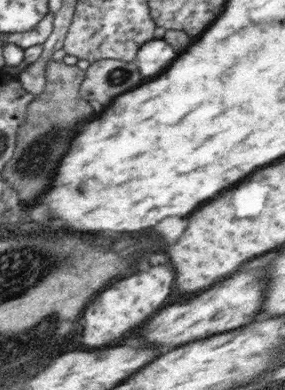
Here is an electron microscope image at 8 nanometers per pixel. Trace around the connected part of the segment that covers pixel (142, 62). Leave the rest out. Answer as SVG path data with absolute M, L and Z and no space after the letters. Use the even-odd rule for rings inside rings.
M158 38L144 43L133 62L141 76L157 76L176 56L175 51L162 38Z

